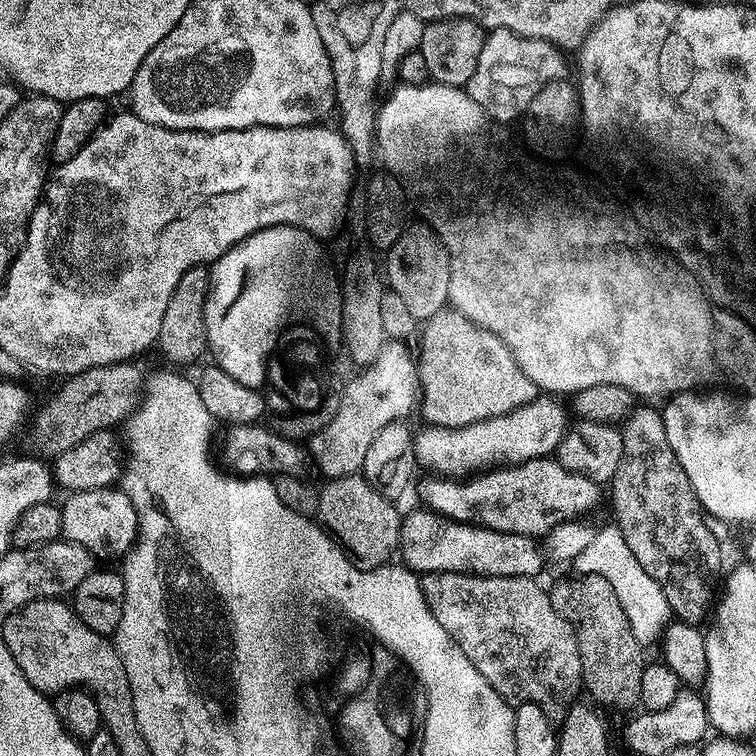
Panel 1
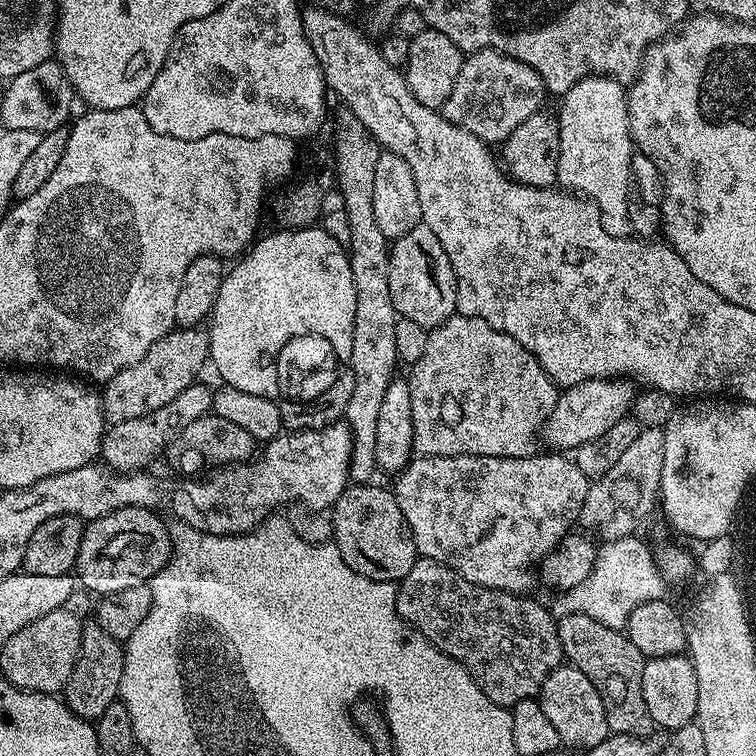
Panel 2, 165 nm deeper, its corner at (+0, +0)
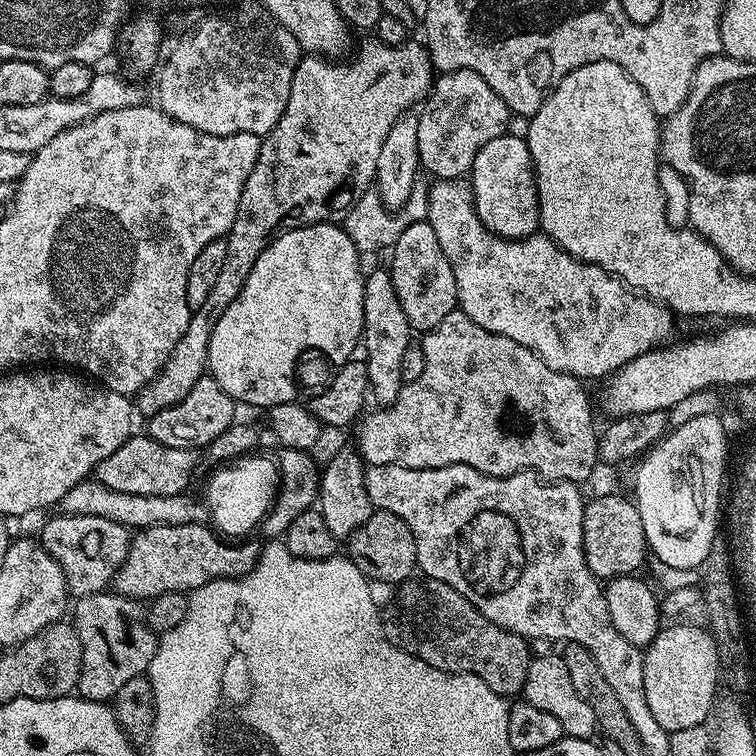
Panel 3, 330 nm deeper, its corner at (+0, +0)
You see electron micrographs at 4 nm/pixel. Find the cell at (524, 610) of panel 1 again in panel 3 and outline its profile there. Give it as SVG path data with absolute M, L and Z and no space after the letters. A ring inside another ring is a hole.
M409 578L395 589L392 605L382 612L385 629L413 628L416 631L414 654L422 662L447 672L468 672L482 678L494 694L505 698L523 693L528 673L529 641L486 618L458 590L446 582Z

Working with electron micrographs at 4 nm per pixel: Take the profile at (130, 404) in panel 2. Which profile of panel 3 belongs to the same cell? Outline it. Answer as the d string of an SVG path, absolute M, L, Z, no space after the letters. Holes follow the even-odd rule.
M369 38L361 42L356 57L349 64L340 63L344 62L329 62L315 54L308 54L294 70L286 110L268 135L261 139L260 153L254 162L254 170L250 170L242 186L238 214L234 218L234 226L226 237L228 249L222 274L218 274L218 279L214 281L214 290L210 290L206 302L202 302L202 306L194 309L186 326L186 334L182 334L182 338L168 355L164 369L152 379L151 384L140 389L134 397L135 411L139 415L141 412L144 418L158 414L158 410L166 410L166 406L182 402L182 398L186 398L186 394L194 390L194 382L205 376L210 334L214 334L214 326L218 318L226 314L230 302L238 298L262 250L270 247L283 232L304 228L308 224L322 224L336 218L332 216L339 217L347 213L356 199L373 187L379 148L383 140L390 133L396 119L409 109L415 109L427 97L434 83L432 60L415 42L391 48L375 38Z

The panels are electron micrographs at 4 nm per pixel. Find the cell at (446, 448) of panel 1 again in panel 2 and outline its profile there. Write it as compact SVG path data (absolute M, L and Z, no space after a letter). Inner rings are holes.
M613 378L611 380L587 380L578 382L574 386L564 388L556 397L556 405L546 418L542 429L542 440L549 444L552 450L575 450L586 442L606 434L614 422L625 419L632 411L632 404L636 401L638 388L627 378Z

